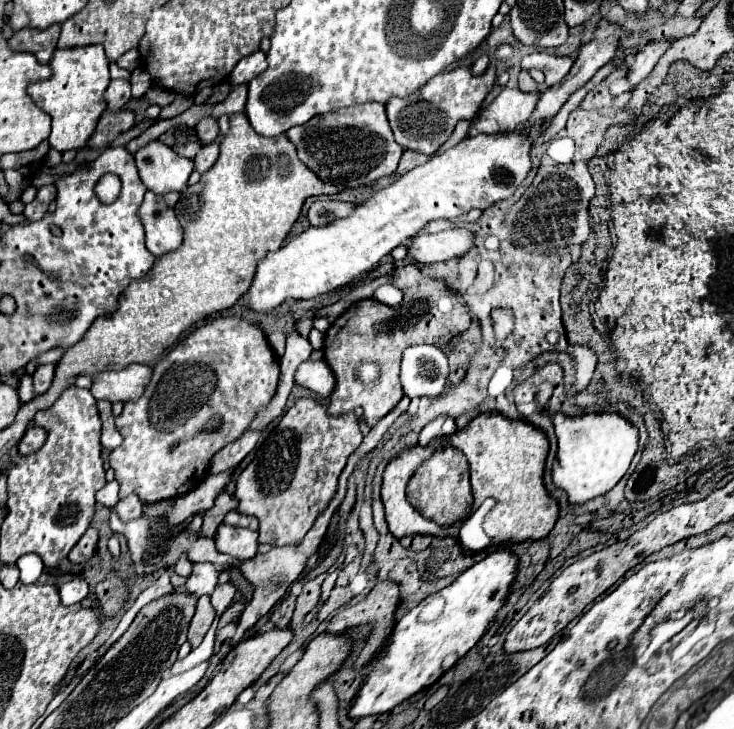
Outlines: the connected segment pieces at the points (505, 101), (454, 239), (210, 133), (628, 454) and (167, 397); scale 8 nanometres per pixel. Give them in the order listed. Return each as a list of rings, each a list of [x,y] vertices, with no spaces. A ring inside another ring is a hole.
[[[542,87],[532,93],[524,93],[520,89],[502,89],[502,93],[480,111],[482,115],[470,127],[470,137],[476,137],[478,133],[514,131],[518,125],[528,121],[542,91]]]
[[[456,227],[442,233],[420,233],[412,239],[408,255],[420,265],[440,263],[454,257],[462,257],[474,243],[474,235],[468,229]]]
[[[204,117],[204,119],[200,119],[198,125],[196,125],[196,133],[198,133],[198,137],[200,137],[200,141],[202,141],[204,145],[212,143],[212,141],[218,137],[218,133],[220,133],[220,129],[218,129],[218,119],[214,119],[214,117]]]
[[[584,413],[584,415],[554,415],[558,437],[558,455],[552,469],[556,487],[568,493],[570,503],[586,503],[608,493],[628,471],[630,461],[638,451],[638,427],[618,413]]]
[[[216,317],[216,319],[208,321],[206,325],[194,329],[186,339],[182,339],[178,345],[174,345],[174,347],[168,351],[168,355],[164,355],[164,357],[154,365],[152,377],[150,377],[150,381],[148,381],[148,385],[146,385],[142,397],[136,399],[136,401],[128,401],[128,403],[124,405],[124,411],[116,417],[116,427],[118,427],[118,431],[122,433],[124,443],[112,451],[112,455],[110,455],[110,467],[116,471],[116,481],[120,483],[120,497],[128,497],[130,493],[136,493],[136,495],[142,499],[142,503],[158,503],[158,501],[164,501],[164,499],[182,497],[182,495],[186,495],[188,491],[192,491],[194,487],[198,487],[198,483],[202,483],[202,481],[206,479],[206,475],[208,475],[208,467],[210,467],[212,457],[214,457],[222,447],[226,447],[228,443],[236,441],[236,439],[250,427],[250,421],[254,419],[254,415],[256,415],[262,407],[266,407],[266,403],[270,403],[270,399],[274,397],[276,387],[278,387],[278,375],[280,375],[278,363],[280,363],[280,359],[278,359],[278,355],[272,351],[270,343],[268,343],[268,339],[266,339],[266,333],[264,333],[258,325],[254,325],[254,323],[250,323],[250,321],[242,319],[242,317]]]

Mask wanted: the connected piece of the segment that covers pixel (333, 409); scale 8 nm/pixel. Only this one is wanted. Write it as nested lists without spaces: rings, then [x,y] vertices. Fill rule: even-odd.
[[[416,265],[396,269],[394,285],[404,291],[404,301],[400,307],[388,307],[374,299],[360,301],[340,315],[336,323],[332,323],[324,339],[326,361],[336,375],[336,389],[328,411],[332,415],[340,415],[362,407],[368,427],[374,427],[374,423],[390,413],[402,399],[402,383],[398,375],[402,351],[418,343],[444,347],[450,339],[462,335],[472,321],[468,309],[456,299],[452,289],[440,279],[426,277]],[[364,361],[382,365],[382,373],[374,383],[356,381],[356,367]]]

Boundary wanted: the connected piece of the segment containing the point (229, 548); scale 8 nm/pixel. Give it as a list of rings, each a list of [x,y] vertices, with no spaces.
[[[220,525],[214,541],[216,541],[216,549],[220,553],[226,553],[226,555],[246,561],[256,555],[258,533],[252,529],[244,529],[244,527]]]

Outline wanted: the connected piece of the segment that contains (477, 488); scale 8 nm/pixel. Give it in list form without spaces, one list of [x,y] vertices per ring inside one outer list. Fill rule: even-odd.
[[[488,411],[476,415],[464,429],[450,435],[448,443],[464,451],[470,463],[474,507],[480,507],[486,497],[494,497],[504,505],[504,531],[496,537],[496,543],[520,543],[526,539],[536,541],[550,533],[558,519],[558,501],[548,495],[542,479],[548,455],[548,439],[542,429],[528,421],[514,421],[498,411]]]

